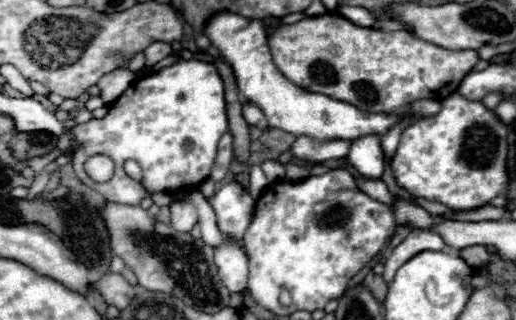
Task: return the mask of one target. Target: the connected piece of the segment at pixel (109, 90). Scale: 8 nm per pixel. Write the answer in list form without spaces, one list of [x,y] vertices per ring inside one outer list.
[[[118,68],[104,74],[98,80],[98,88],[102,90],[102,100],[106,104],[112,104],[132,84],[132,80],[134,80],[134,74],[128,68]]]

